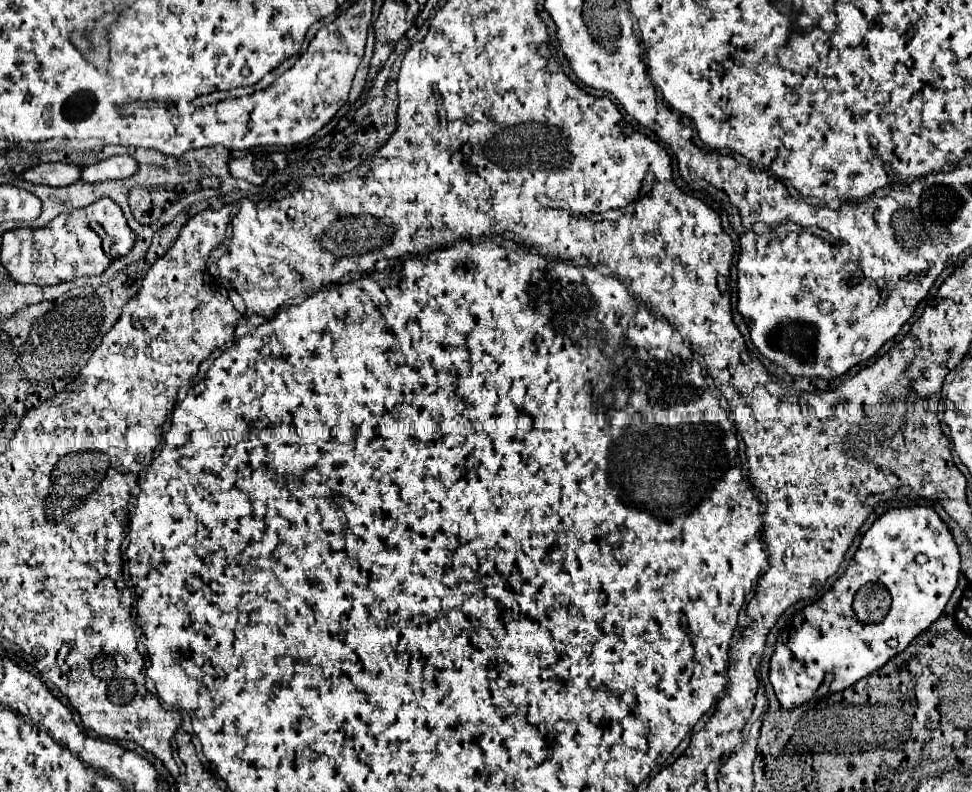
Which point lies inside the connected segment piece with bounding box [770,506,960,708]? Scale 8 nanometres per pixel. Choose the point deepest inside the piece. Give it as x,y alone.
831,646

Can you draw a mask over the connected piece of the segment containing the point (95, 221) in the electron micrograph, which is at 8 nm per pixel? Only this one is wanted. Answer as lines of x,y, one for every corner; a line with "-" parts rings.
102,198
90,206
54,218
44,228
16,228
2,236
2,264
20,284
56,286
80,276
100,276
112,260
128,254
136,244
120,206

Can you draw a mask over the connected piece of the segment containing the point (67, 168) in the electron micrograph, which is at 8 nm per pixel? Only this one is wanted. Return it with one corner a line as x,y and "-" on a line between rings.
38,164
24,172
24,180
32,184
46,184
46,186
70,186
78,182
82,176
82,168
76,164

